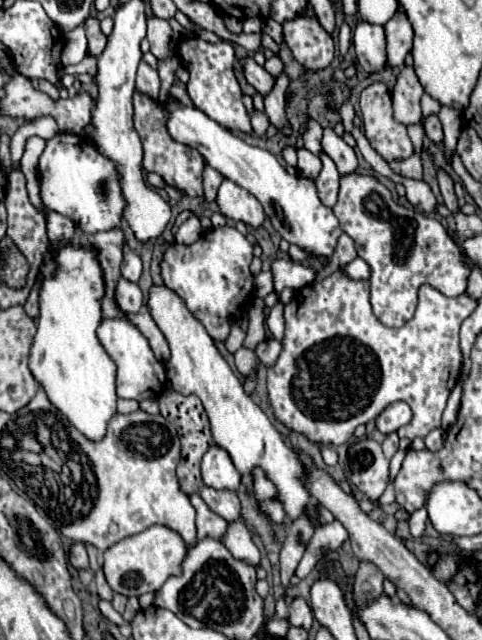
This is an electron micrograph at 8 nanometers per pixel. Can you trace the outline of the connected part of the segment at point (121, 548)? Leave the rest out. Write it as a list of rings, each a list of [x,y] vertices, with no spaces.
[[[151,525],[149,529],[125,537],[109,547],[103,555],[103,573],[109,587],[125,597],[139,597],[143,593],[155,593],[171,575],[179,575],[181,561],[187,555],[183,539],[163,525]]]

